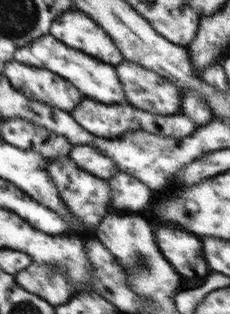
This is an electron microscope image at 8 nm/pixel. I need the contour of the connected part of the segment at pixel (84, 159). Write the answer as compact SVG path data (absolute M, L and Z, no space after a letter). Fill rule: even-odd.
M74 146L70 150L69 157L77 164L78 169L85 170L97 178L108 179L119 172L112 158L107 158L92 146Z

